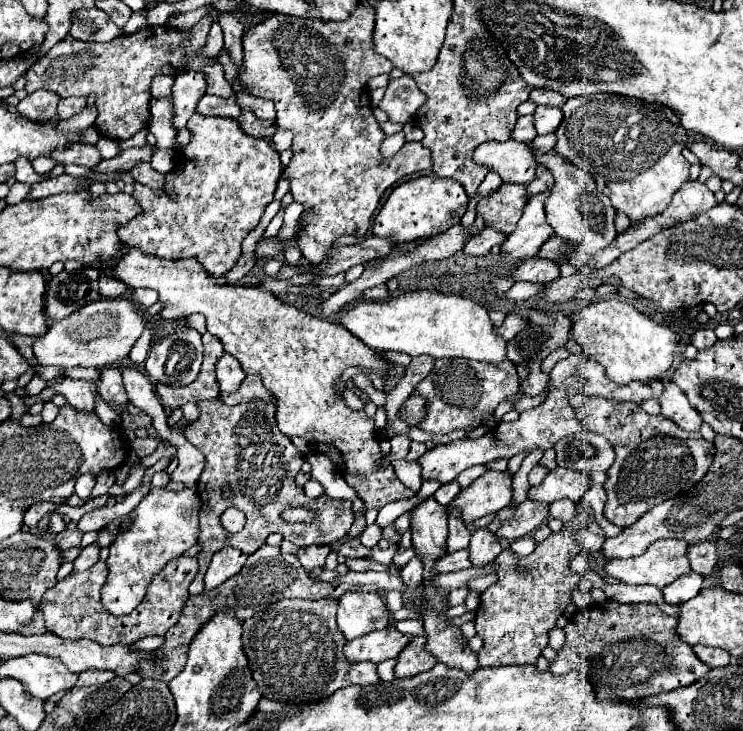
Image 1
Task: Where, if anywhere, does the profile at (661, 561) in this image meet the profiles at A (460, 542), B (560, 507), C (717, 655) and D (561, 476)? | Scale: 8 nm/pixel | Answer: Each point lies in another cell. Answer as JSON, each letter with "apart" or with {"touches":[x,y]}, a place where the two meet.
{"A":"apart","B":"apart","C":"apart","D":"apart"}

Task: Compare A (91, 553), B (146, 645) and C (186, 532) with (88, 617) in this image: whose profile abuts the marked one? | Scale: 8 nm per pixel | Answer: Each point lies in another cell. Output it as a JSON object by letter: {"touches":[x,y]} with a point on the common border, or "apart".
{"A":{"touches":[85,569]},"B":{"touches":[146,636]},"C":{"touches":[143,596]}}

